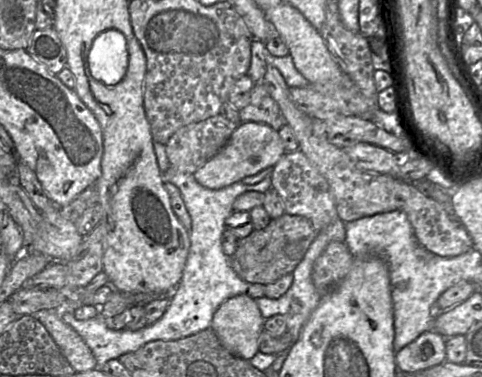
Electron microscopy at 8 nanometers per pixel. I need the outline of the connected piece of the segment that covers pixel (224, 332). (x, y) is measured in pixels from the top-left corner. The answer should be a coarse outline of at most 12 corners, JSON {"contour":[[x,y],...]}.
{"contour":[[246,293],[218,307],[211,329],[231,354],[259,352],[265,319]]}

